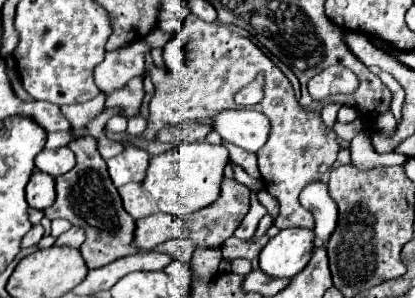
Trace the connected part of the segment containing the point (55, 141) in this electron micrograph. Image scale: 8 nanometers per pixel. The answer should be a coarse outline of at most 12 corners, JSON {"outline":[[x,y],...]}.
{"outline":[[74,130],[52,132],[46,148],[60,148],[72,142]]}

